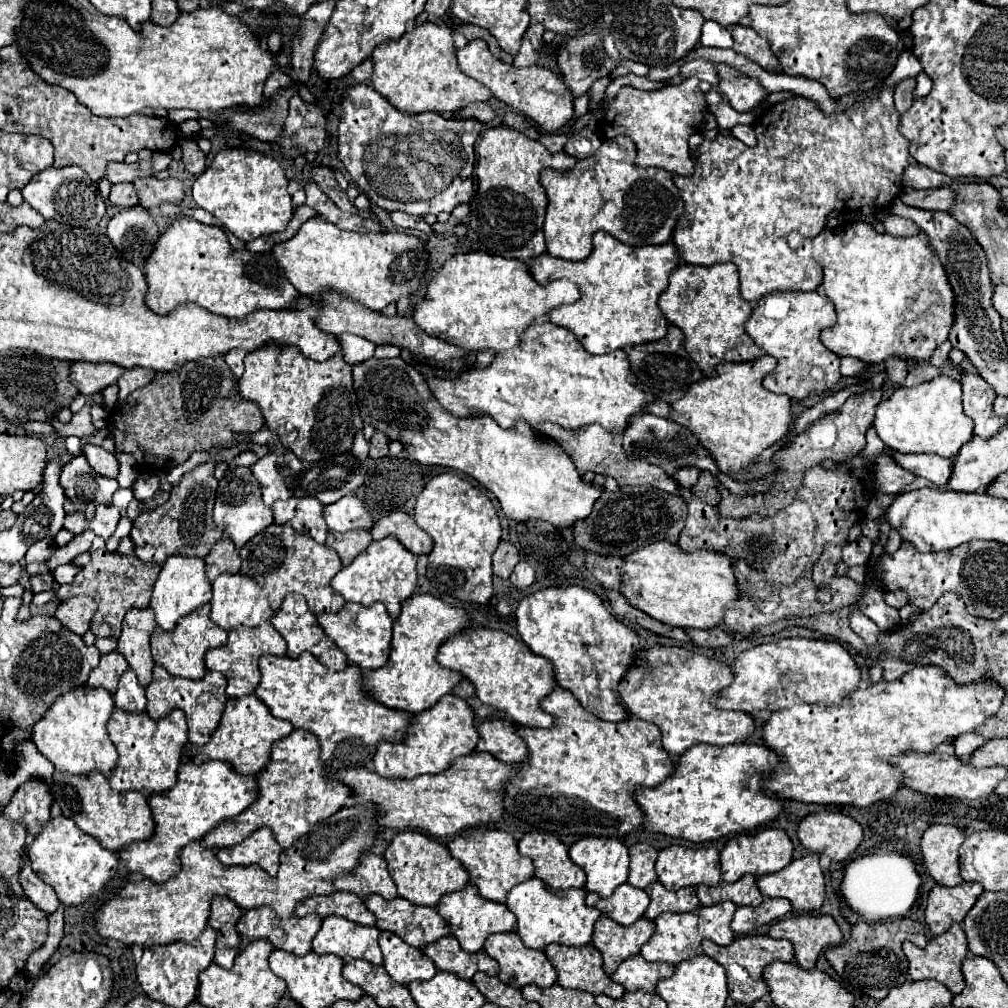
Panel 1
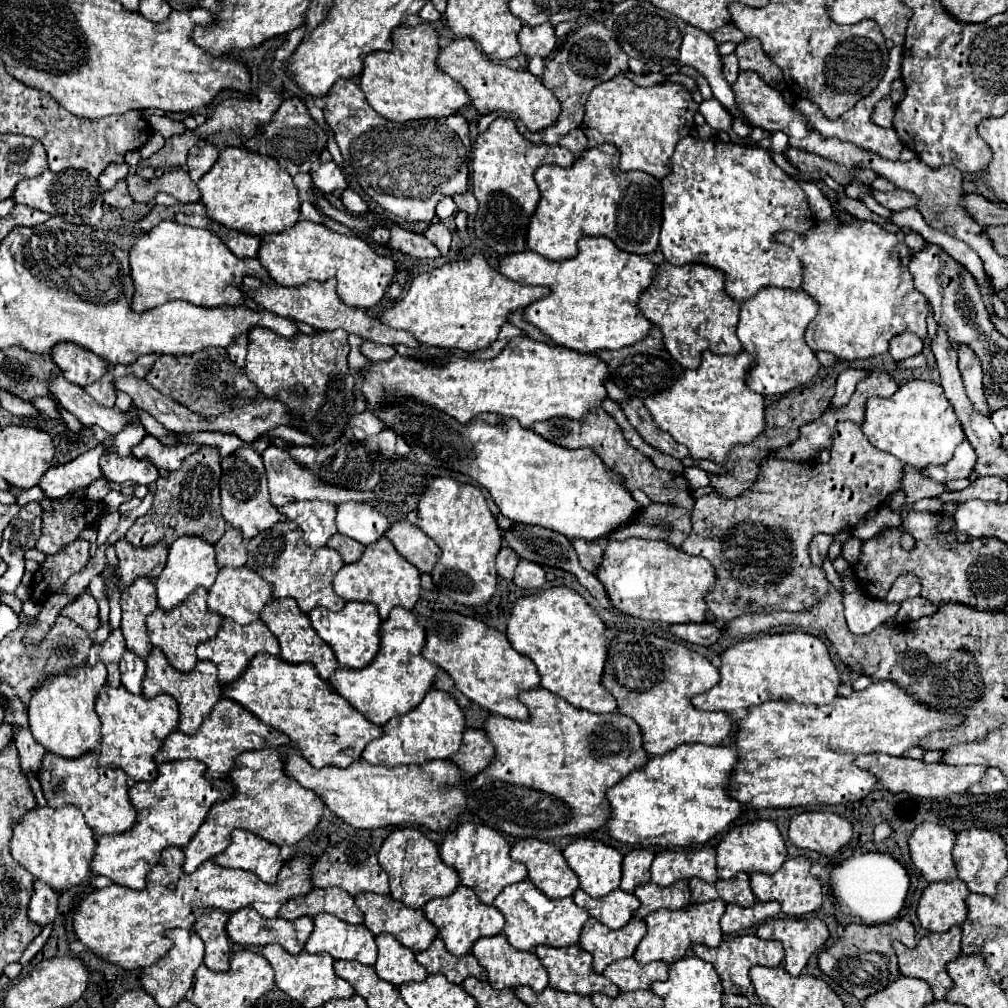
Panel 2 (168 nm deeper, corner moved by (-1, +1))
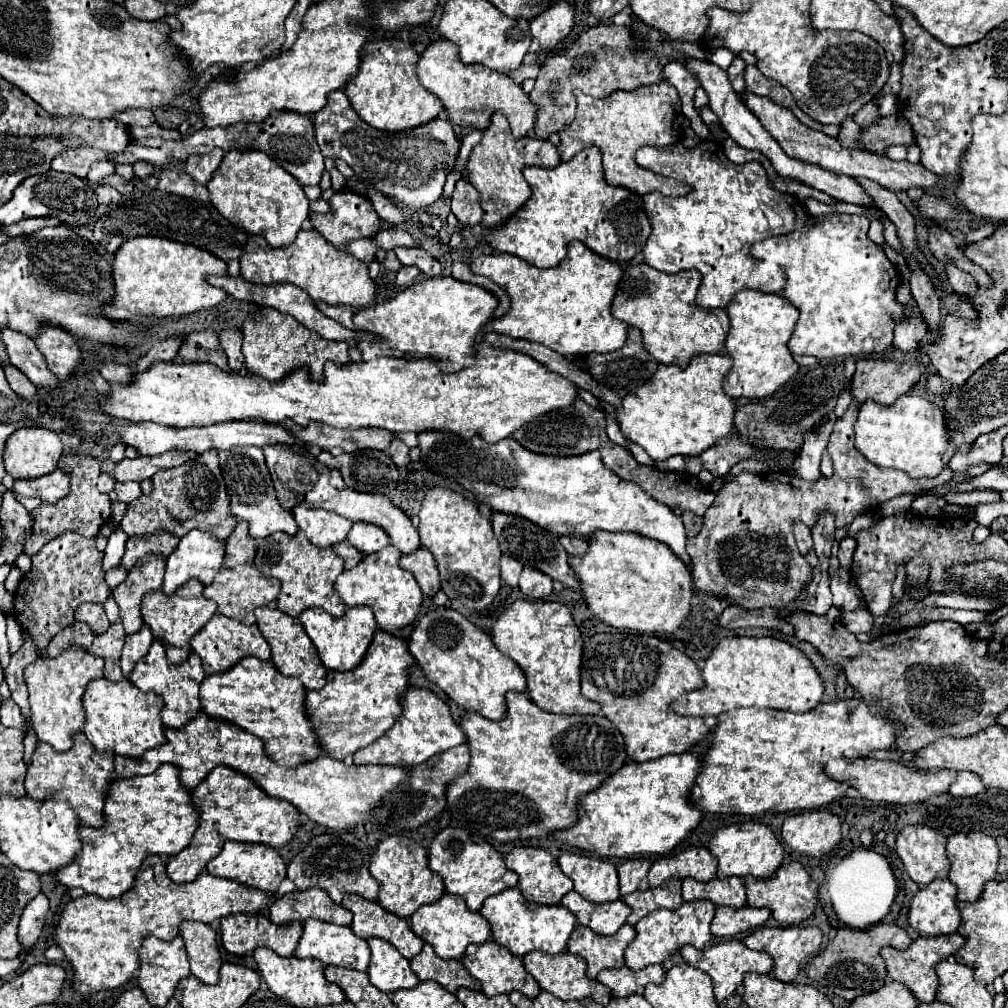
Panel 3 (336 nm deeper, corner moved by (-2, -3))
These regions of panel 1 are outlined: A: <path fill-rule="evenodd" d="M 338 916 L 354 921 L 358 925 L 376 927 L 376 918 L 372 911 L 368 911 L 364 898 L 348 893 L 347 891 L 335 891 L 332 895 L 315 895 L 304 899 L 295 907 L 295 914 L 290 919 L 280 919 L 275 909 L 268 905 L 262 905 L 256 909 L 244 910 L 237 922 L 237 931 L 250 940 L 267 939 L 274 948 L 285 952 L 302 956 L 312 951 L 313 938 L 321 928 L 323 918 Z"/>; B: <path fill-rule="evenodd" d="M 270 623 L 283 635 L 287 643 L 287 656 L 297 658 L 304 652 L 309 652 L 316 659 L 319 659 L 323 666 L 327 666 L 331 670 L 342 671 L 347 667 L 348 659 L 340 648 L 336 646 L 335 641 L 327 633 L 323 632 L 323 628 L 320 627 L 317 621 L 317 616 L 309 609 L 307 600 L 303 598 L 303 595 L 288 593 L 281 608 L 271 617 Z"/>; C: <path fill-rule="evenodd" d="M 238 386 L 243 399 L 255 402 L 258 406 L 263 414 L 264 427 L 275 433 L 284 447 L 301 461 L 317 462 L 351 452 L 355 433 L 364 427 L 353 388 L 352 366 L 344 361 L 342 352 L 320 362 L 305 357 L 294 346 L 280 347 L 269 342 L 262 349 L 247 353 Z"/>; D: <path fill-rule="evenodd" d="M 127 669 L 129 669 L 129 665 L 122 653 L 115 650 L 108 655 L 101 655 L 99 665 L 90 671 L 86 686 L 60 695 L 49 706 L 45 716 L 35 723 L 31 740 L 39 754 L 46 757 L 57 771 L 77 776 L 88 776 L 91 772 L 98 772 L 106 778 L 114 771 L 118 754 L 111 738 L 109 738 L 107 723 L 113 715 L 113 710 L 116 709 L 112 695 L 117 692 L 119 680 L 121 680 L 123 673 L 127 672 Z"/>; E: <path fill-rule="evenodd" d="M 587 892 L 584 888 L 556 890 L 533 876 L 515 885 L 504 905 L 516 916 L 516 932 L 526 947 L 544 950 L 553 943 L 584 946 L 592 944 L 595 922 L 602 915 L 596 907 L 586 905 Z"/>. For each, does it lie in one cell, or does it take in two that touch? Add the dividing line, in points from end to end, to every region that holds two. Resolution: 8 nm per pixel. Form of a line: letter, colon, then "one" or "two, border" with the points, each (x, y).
A: two, border (294, 916), (305, 916), (309, 913), (315, 913), (322, 918)
B: one
C: one
D: two, border (85, 686), (101, 686), (111, 696)
E: one

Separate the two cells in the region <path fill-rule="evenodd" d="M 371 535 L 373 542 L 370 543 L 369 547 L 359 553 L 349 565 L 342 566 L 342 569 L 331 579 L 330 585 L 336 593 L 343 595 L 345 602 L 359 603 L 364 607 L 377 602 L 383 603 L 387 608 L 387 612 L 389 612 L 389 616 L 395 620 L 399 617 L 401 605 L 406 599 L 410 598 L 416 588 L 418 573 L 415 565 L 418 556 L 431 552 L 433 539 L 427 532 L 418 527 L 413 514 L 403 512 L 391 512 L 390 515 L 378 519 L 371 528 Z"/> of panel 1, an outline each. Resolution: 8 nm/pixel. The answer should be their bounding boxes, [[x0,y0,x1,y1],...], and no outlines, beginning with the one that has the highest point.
[[371,512,433,554],[330,536,418,620]]

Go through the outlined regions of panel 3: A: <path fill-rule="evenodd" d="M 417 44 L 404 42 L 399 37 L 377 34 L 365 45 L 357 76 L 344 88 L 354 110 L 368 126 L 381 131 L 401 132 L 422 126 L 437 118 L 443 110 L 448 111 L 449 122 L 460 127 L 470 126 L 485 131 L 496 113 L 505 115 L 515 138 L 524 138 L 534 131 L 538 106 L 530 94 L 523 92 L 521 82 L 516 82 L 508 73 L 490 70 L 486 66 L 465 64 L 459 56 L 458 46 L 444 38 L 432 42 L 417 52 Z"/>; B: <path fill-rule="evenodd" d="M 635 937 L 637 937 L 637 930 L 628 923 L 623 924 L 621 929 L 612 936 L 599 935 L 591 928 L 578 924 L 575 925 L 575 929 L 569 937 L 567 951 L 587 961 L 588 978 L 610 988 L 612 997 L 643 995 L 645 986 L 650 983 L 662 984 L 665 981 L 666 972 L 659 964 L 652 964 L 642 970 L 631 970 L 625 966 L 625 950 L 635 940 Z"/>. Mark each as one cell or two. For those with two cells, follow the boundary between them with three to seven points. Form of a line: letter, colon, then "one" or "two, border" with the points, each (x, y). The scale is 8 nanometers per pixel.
A: two, border (422, 50), (416, 65), (416, 76), (420, 83), (443, 103), (446, 109)
B: two, border (624, 966), (604, 968), (596, 976), (596, 979)

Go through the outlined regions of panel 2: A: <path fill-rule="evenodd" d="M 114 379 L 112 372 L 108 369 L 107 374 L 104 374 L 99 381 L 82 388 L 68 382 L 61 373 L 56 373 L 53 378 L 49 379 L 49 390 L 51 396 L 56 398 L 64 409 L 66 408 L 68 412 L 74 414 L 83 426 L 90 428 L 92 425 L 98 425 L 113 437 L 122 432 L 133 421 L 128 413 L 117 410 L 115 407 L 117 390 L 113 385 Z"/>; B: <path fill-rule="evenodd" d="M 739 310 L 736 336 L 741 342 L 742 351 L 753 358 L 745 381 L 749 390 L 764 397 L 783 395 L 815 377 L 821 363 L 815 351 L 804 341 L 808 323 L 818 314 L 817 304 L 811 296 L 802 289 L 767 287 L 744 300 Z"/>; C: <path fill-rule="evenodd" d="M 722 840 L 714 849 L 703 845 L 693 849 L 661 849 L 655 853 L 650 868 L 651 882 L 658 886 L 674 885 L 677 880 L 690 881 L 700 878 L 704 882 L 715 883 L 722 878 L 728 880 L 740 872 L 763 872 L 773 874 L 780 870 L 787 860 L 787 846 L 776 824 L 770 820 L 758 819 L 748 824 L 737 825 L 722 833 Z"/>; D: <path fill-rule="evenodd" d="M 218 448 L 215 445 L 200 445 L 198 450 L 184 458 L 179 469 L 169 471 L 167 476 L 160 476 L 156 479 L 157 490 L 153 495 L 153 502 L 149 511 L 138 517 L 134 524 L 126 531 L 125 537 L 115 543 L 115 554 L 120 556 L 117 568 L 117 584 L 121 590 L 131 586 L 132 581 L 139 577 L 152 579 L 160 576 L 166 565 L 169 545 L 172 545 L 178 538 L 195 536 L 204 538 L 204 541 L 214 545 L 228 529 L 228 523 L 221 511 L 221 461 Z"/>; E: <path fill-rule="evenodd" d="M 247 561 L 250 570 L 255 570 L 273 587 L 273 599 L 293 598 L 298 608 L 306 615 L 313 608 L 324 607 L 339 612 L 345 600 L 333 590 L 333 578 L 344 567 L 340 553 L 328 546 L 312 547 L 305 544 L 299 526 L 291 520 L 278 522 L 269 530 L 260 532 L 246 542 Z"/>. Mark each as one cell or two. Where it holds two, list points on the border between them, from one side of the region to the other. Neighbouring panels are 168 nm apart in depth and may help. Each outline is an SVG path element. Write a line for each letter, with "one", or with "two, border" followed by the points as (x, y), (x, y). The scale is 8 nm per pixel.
A: two, border (84, 388), (98, 403), (114, 407)
B: one
C: two, border (715, 849), (715, 865), (719, 877)
D: two, border (125, 536), (125, 539), (136, 547), (154, 544), (161, 540), (168, 545)
E: one

